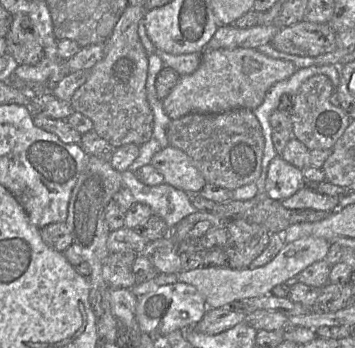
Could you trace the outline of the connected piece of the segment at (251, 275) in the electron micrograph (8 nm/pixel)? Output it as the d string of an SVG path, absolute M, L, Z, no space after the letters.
M303 237L284 245L276 257L255 269L232 269L230 267L200 267L178 273L178 281L193 285L204 297L208 309L224 307L234 302L260 297L271 293L277 285L297 275L309 265L325 260L330 243L318 237Z

